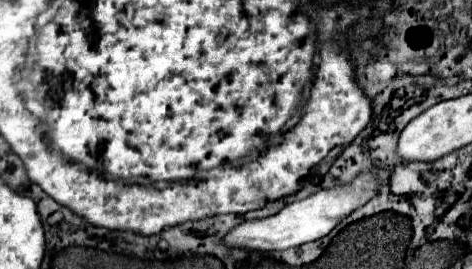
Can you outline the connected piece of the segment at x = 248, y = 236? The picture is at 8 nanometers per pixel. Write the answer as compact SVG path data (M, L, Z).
M363 172L347 186L321 190L301 202L287 204L281 212L277 212L273 216L241 222L239 226L235 226L231 232L225 234L223 244L229 248L241 248L241 250L249 250L249 252L275 252L275 250L297 248L305 242L313 242L313 240L327 236L347 214L351 214L355 208L363 206L375 192L377 192L377 180L373 178L373 174Z

